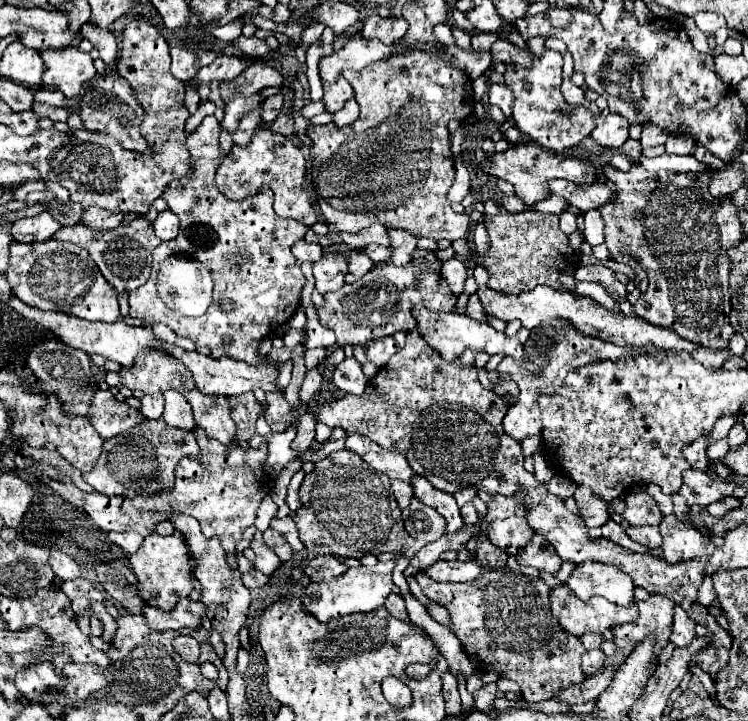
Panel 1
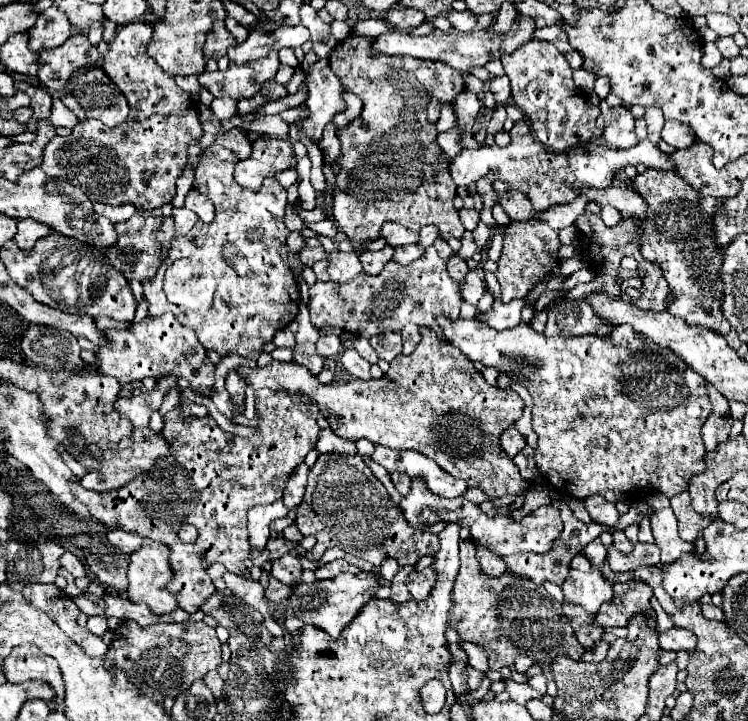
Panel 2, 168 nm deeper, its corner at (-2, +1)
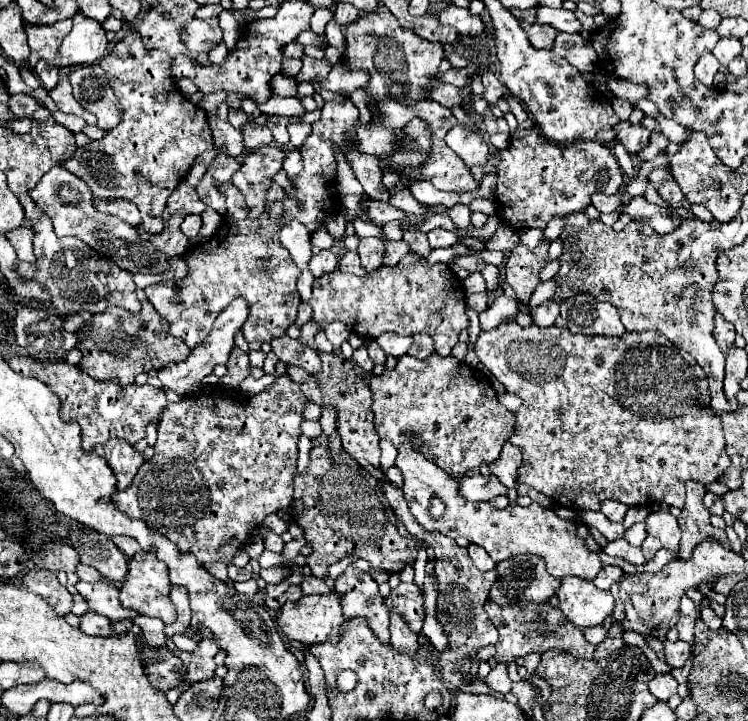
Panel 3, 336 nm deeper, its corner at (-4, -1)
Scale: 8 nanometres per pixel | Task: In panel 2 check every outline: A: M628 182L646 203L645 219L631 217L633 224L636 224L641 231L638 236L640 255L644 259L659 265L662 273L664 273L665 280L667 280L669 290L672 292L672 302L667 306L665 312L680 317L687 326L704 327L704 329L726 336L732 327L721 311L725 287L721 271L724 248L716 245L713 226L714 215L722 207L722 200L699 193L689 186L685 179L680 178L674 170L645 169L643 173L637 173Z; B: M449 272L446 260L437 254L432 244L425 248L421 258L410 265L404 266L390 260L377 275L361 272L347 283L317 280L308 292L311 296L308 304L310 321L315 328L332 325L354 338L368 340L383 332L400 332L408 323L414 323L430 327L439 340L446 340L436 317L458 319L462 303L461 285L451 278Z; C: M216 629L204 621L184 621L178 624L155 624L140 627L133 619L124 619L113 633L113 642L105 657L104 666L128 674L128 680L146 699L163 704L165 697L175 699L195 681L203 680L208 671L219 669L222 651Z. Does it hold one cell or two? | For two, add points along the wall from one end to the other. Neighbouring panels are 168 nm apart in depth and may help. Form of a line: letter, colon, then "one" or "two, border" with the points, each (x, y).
A: one
B: one
C: one

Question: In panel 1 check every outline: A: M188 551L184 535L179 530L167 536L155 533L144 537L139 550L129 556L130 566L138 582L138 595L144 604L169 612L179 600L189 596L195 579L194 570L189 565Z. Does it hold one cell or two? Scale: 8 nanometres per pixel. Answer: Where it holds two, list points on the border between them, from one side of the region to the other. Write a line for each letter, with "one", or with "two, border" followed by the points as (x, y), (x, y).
A: one

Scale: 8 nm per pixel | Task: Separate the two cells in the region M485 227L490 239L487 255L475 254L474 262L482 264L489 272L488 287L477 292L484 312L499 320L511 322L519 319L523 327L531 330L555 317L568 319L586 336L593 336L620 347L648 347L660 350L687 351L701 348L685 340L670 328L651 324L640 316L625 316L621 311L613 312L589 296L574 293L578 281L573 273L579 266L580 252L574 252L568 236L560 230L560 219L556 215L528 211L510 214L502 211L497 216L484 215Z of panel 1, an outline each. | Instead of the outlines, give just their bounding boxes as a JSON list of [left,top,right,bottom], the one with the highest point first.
[[474,211,580,295],[477,285,702,353]]

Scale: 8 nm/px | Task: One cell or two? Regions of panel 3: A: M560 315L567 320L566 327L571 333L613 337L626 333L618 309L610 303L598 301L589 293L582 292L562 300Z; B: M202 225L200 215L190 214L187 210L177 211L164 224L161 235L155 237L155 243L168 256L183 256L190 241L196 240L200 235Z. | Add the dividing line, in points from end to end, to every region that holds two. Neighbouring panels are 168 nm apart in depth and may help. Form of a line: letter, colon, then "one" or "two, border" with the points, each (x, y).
A: one
B: two, border (190, 214), (181, 221), (180, 225), (180, 230), (190, 240)

